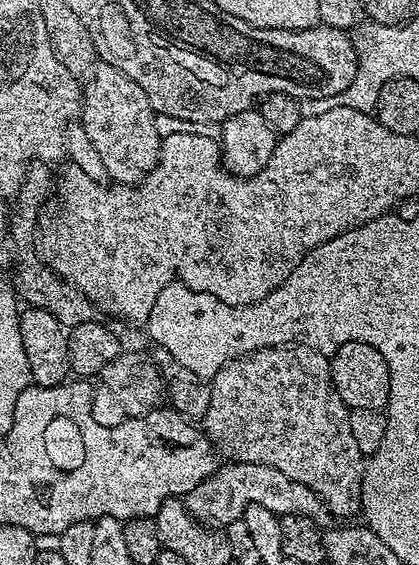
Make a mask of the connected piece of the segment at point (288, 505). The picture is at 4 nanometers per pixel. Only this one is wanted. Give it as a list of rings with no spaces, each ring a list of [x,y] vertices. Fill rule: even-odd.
[[[232,462],[221,465],[198,488],[183,495],[184,507],[209,528],[226,528],[236,518],[243,518],[248,506],[261,506],[277,512],[291,512],[323,523],[326,507],[310,488],[282,476],[278,468],[261,462]]]

